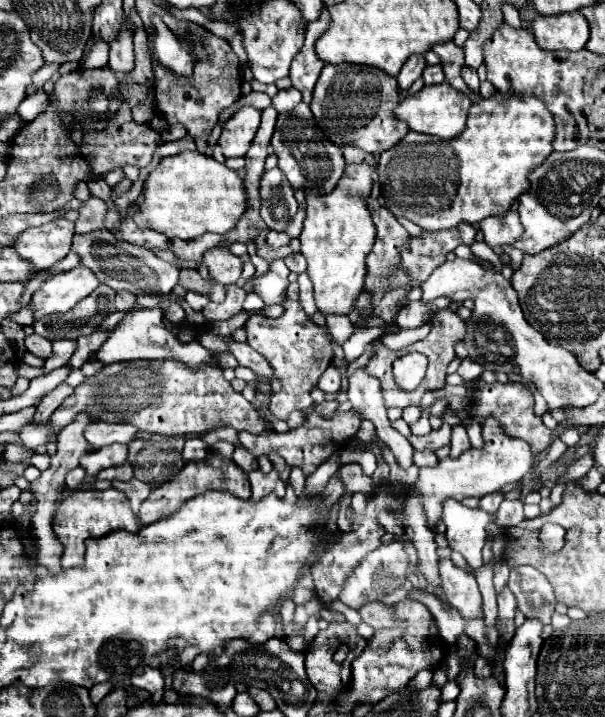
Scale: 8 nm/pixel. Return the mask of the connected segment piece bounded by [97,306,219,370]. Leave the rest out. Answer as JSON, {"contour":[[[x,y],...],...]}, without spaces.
{"contour":[[[160,306],[153,308],[137,308],[131,310],[123,322],[111,332],[111,336],[107,338],[107,344],[103,344],[103,348],[99,348],[97,352],[97,360],[101,360],[103,364],[113,364],[113,362],[125,362],[125,360],[177,360],[181,364],[185,364],[189,370],[199,370],[205,366],[215,366],[219,368],[219,360],[213,352],[209,352],[207,348],[203,348],[197,340],[181,344],[179,340],[175,340],[175,334],[163,324],[164,312]]]}

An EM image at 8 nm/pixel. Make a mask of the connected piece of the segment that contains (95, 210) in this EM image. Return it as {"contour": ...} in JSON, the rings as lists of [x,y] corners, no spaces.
{"contour":[[[91,196],[79,208],[75,232],[77,234],[89,234],[89,232],[95,232],[95,230],[103,230],[105,228],[105,216],[107,216],[107,204],[103,200]]]}

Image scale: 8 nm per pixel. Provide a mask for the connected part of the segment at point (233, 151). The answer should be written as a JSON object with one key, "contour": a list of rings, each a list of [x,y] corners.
{"contour":[[[243,106],[241,110],[237,110],[223,126],[221,138],[219,138],[219,146],[223,150],[223,154],[227,158],[231,156],[245,156],[251,140],[259,128],[261,122],[261,112],[253,106]]]}

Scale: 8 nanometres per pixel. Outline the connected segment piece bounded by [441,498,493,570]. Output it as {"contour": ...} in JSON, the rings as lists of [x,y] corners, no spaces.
{"contour":[[[447,498],[443,502],[443,516],[441,522],[447,526],[445,538],[449,542],[449,548],[455,552],[461,552],[467,564],[477,570],[483,564],[481,550],[487,540],[487,524],[493,520],[487,512],[475,508],[467,508],[461,502]]]}

